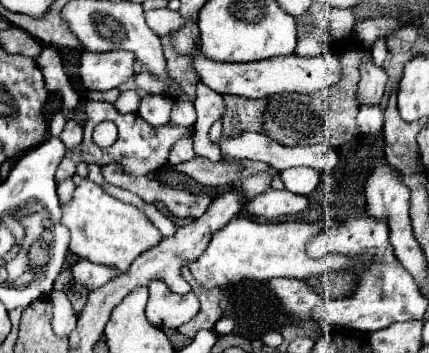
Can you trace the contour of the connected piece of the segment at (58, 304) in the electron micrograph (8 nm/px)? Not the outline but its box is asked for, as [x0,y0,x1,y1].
[51,292,75,336]

